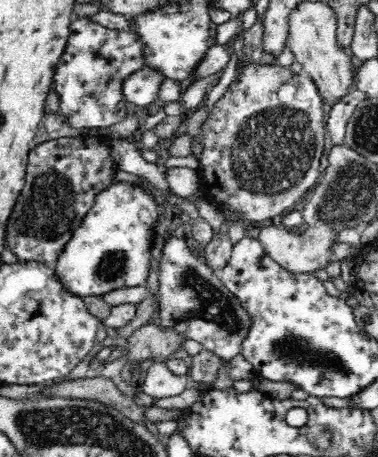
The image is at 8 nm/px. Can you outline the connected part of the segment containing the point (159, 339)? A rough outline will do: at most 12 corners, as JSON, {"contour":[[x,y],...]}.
{"contour":[[154,324],[127,339],[128,359],[164,359],[182,349],[183,336]]}

